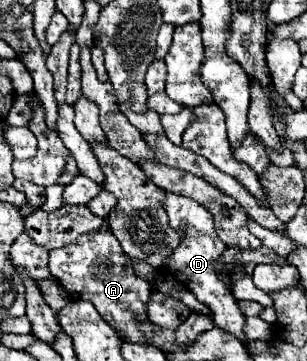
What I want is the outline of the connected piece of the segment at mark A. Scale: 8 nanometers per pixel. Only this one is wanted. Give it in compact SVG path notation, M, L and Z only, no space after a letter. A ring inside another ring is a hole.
M104 227L104 231L82 235L76 243L50 251L48 269L66 287L70 299L90 301L96 307L96 311L116 329L120 339L146 343L144 335L140 335L140 329L136 327L136 321L138 321L136 315L146 317L150 283L144 279L138 279L136 275L132 275L132 271L128 271L128 257L124 255L110 227Z

